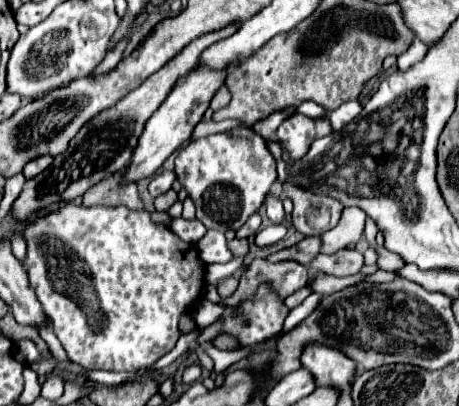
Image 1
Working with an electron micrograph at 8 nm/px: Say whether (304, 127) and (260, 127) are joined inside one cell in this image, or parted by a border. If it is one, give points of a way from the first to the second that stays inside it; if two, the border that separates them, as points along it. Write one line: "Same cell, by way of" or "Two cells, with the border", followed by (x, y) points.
Two cells, with the border (276, 140), (276, 132), (278, 131), (278, 128), (282, 125), (282, 122), (290, 118), (290, 116), (293, 116), (295, 113), (297, 113)

